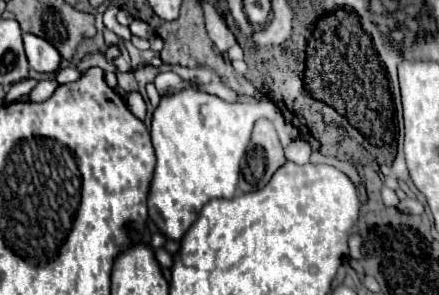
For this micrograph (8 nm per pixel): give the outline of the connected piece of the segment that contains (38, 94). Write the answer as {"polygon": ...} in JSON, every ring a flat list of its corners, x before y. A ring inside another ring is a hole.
{"polygon":[[43,80,43,82,39,82,39,84,31,90,29,98,31,98,33,102,45,102,45,100,49,100,49,98,53,96,55,88,57,88,57,80]]}

